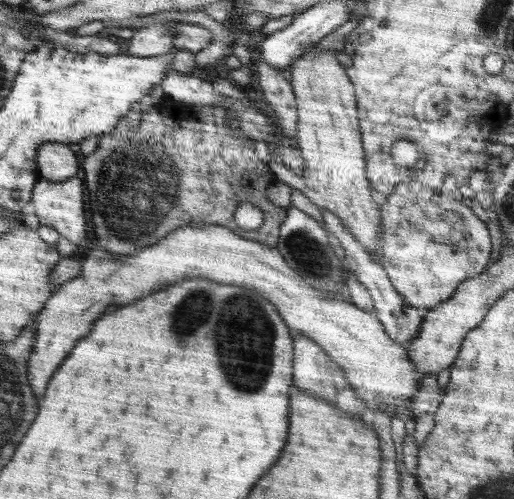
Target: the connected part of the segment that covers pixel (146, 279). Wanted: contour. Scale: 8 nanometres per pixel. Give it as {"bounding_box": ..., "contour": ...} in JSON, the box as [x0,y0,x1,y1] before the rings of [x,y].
{"bounding_box":[28,224,423,423],"contour":[[[187,224],[174,229],[155,247],[141,249],[137,255],[113,259],[105,249],[93,249],[80,264],[80,274],[57,287],[35,319],[36,341],[28,365],[29,381],[33,381],[37,397],[45,395],[47,383],[59,363],[91,331],[109,305],[124,306],[153,291],[164,290],[165,285],[204,277],[252,289],[272,302],[289,329],[312,338],[344,369],[345,377],[369,409],[383,411],[390,419],[397,416],[405,423],[417,419],[409,403],[419,389],[423,370],[413,364],[406,345],[392,341],[383,322],[349,301],[346,293],[327,296],[309,285],[276,247],[241,237],[223,225]]]}

